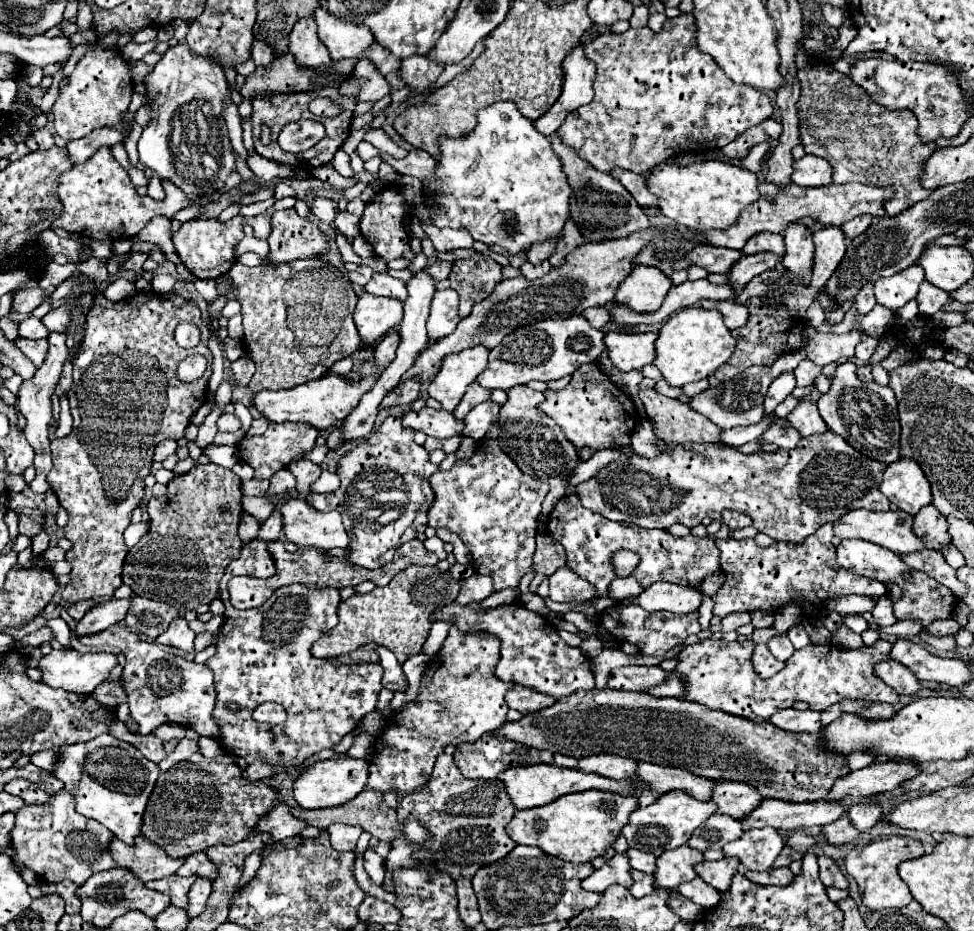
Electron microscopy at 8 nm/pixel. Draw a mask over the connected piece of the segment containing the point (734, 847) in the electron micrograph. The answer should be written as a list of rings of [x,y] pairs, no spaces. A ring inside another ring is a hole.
[[[771,827],[749,829],[739,839],[727,843],[723,847],[725,857],[737,857],[747,869],[765,871],[779,857],[785,847],[783,837]]]

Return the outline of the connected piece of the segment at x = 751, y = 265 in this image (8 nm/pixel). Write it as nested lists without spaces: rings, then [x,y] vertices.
[[[759,253],[759,255],[751,255],[751,257],[745,257],[745,255],[743,255],[743,257],[731,267],[731,271],[727,273],[727,277],[729,277],[727,283],[733,287],[735,295],[739,295],[739,293],[743,291],[743,287],[745,287],[755,275],[759,275],[759,273],[775,267],[775,263],[777,263],[779,259],[781,259],[781,257],[777,257],[777,255],[773,255],[773,253]]]

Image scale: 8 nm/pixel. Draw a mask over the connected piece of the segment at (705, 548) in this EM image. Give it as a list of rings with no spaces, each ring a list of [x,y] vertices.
[[[569,495],[563,497],[555,509],[549,515],[551,519],[551,537],[555,541],[559,541],[565,547],[567,553],[567,567],[571,567],[573,571],[577,571],[583,579],[587,579],[595,589],[597,589],[597,597],[609,597],[609,585],[615,579],[615,569],[613,569],[613,561],[611,561],[611,553],[619,551],[619,549],[627,549],[633,551],[641,557],[639,565],[633,569],[633,577],[643,585],[649,587],[657,581],[667,581],[667,583],[677,583],[677,585],[687,585],[687,587],[699,587],[709,575],[719,571],[719,551],[715,547],[715,537],[707,535],[707,537],[695,537],[695,535],[687,535],[687,537],[673,537],[669,531],[665,529],[643,529],[643,527],[635,527],[635,525],[623,525],[623,523],[615,523],[609,519],[603,519],[601,515],[595,515],[593,511],[587,511],[581,503],[577,495]]]

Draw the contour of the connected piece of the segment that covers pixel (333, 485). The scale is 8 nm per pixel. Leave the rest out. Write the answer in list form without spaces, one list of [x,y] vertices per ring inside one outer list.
[[[323,470],[319,480],[311,486],[312,493],[328,493],[335,491],[340,486],[340,479],[337,474]]]

